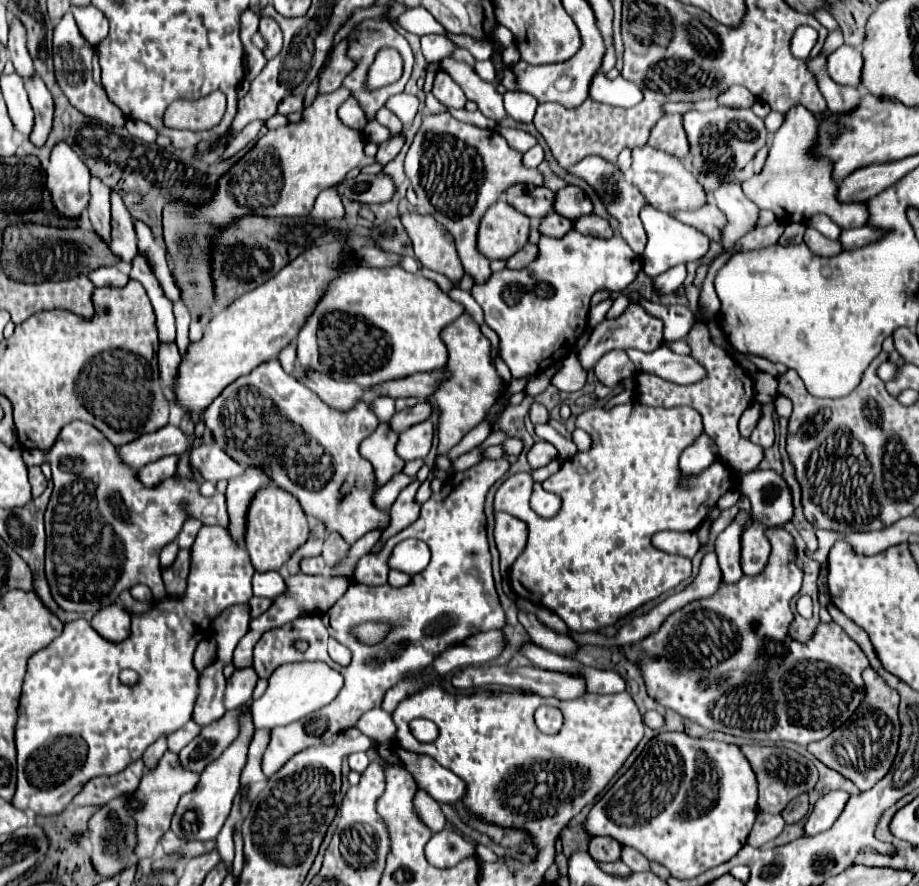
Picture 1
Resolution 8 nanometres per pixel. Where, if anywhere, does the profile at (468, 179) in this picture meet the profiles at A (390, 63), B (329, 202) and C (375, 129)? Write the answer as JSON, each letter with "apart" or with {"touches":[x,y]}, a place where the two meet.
{"A":"apart","B":"apart","C":"apart"}

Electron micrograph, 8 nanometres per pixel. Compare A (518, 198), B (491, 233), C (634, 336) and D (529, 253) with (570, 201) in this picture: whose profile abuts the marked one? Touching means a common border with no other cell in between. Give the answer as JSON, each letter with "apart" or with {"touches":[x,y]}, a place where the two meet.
{"A":{"touches":[553,202]},"B":"apart","C":"apart","D":"apart"}

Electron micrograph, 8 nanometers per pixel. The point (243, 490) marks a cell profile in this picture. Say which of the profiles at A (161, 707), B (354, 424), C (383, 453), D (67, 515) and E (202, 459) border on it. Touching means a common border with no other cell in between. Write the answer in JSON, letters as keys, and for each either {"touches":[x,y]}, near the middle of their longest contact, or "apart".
{"A":{"touches":[232,538]},"B":{"touches":[263,469]},"C":"apart","D":{"touches":[226,511]},"E":{"touches":[238,475]}}

